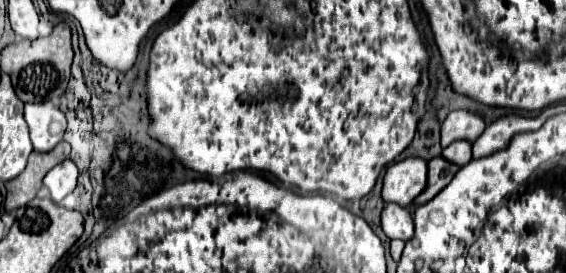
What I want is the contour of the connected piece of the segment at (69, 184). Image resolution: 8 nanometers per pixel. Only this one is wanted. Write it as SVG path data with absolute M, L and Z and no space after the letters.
M70 159L50 169L48 175L44 177L44 185L50 191L50 199L54 203L60 203L68 193L76 189L76 179L78 179L78 169Z

